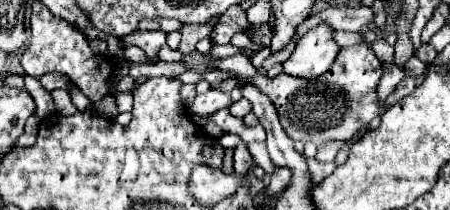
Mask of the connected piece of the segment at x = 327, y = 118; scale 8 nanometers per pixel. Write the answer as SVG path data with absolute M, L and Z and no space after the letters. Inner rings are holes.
M366 41L342 47L336 61L332 63L332 69L324 73L324 77L316 77L312 81L288 77L286 73L280 73L274 79L264 77L242 53L214 61L210 67L232 71L238 77L252 77L256 87L268 93L268 97L276 105L276 111L280 113L280 123L284 125L286 135L294 141L312 141L320 145L328 139L352 139L360 127L368 125L378 115L380 99L376 95L376 87L382 75L382 63Z

